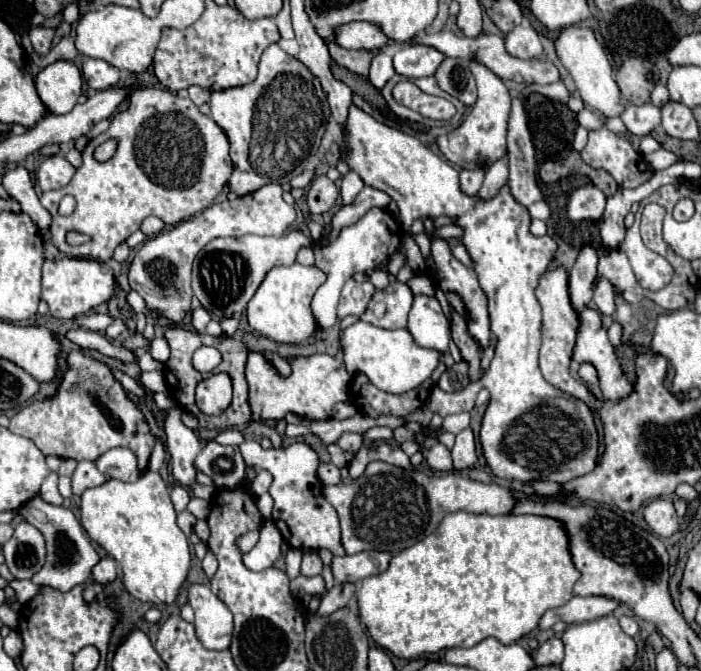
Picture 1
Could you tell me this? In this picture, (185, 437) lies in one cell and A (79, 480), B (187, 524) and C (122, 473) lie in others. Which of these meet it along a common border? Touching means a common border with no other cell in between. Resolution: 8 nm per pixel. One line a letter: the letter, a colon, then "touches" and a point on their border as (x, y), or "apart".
A: apart
B: apart
C: apart

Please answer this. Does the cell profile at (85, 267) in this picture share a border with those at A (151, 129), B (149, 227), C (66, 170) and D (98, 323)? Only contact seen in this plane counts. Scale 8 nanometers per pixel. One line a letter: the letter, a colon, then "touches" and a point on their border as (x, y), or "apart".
A: touches (84, 258)
B: apart
C: apart
D: touches (82, 315)

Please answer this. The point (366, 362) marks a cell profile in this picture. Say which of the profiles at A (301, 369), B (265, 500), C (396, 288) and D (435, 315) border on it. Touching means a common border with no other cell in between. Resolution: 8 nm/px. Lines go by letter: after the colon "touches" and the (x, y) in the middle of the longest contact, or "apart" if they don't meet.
A: touches (344, 365)
B: apart
C: touches (381, 326)
D: touches (419, 344)

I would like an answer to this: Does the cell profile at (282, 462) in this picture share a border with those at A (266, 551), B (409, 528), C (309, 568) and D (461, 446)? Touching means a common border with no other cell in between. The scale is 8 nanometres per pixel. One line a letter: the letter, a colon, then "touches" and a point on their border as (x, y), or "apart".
A: touches (278, 529)
B: touches (338, 518)
C: touches (310, 548)
D: apart

